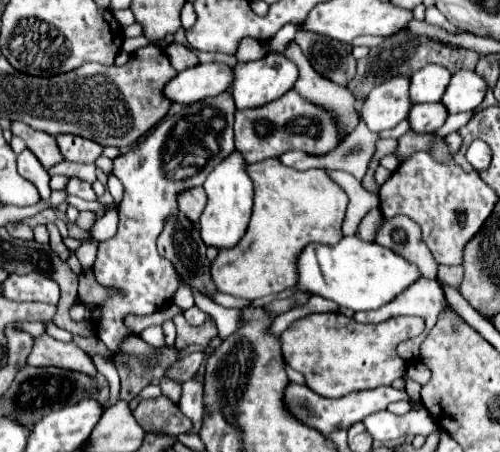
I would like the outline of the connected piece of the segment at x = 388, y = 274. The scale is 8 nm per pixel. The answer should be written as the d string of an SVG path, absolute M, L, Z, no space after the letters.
M343 237L337 245L309 243L297 259L297 283L281 293L281 297L293 297L297 291L319 295L337 303L339 307L349 307L353 311L379 309L381 305L395 299L403 289L407 289L417 277L419 269L393 251L377 245L365 243L357 237Z

